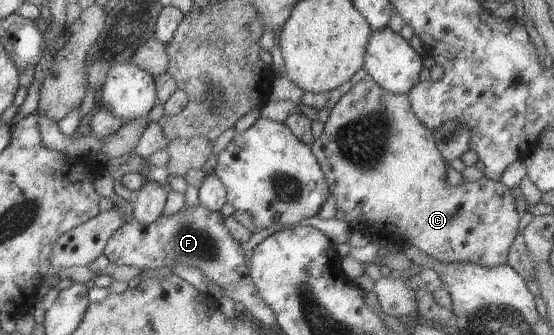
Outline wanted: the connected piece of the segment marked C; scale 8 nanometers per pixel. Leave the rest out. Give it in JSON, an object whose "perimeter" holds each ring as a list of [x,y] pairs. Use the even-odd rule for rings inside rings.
{"perimeter":[[[366,77],[352,85],[330,109],[329,117],[323,124],[323,131],[318,138],[311,142],[310,148],[318,166],[322,169],[323,175],[326,177],[327,187],[329,193],[334,197],[337,210],[344,213],[343,220],[347,223],[356,220],[356,223],[352,227],[352,233],[356,230],[362,230],[362,224],[367,224],[367,230],[372,235],[376,235],[377,237],[381,235],[384,237],[384,240],[393,243],[396,249],[400,251],[404,250],[406,246],[412,245],[419,248],[420,251],[425,252],[426,255],[437,258],[445,263],[466,261],[487,267],[506,263],[510,243],[517,235],[516,226],[518,226],[519,220],[518,212],[516,212],[516,208],[514,207],[514,198],[511,190],[506,188],[500,181],[491,181],[486,177],[479,178],[473,182],[462,183],[455,187],[448,185],[445,181],[444,159],[434,144],[432,133],[412,112],[408,94],[388,92],[380,88],[374,80]]]}

